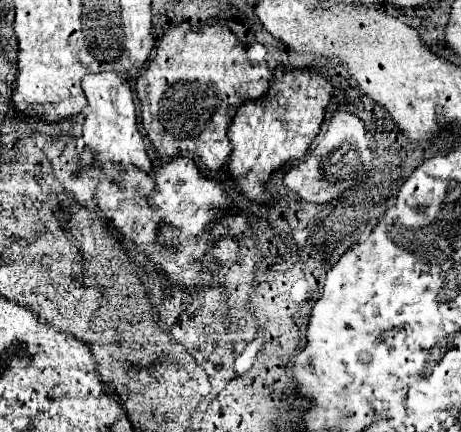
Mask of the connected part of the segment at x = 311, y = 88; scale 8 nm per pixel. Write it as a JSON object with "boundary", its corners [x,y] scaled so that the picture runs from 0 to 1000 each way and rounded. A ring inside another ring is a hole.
{"boundary":[[[627,164],[605,188],[592,188],[584,215],[570,229],[540,234],[518,248],[501,294],[497,326],[505,336],[501,373],[492,382],[497,410],[514,442],[562,475],[588,475],[597,451],[575,438],[575,424],[618,377],[662,363],[670,336],[688,317],[705,248],[722,220],[722,197],[692,164]]]}

